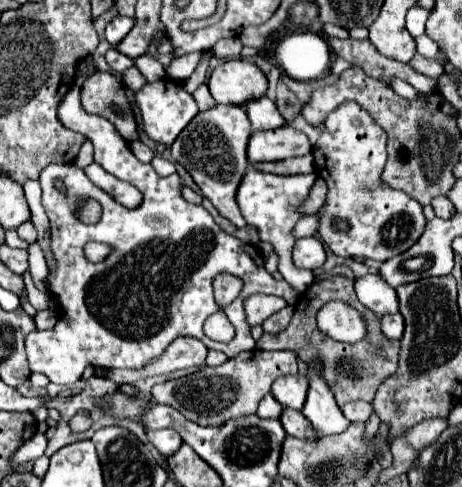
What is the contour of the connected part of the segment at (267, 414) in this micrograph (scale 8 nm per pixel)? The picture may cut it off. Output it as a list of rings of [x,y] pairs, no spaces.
[[[266,396],[258,406],[258,416],[262,416],[262,418],[280,418],[282,410],[284,408],[274,400],[274,396]]]

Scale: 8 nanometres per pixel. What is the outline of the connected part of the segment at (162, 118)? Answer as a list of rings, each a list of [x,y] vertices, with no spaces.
[[[162,78],[156,82],[148,82],[144,88],[140,88],[134,94],[134,102],[142,114],[142,130],[144,134],[164,146],[172,146],[172,142],[176,140],[176,136],[186,128],[186,124],[198,114],[198,106],[192,98],[192,94],[188,94],[184,90],[184,86],[176,80],[170,78]]]

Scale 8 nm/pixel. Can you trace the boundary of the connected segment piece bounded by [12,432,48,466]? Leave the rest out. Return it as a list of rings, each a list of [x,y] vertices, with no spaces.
[[[37,432],[16,454],[12,455],[12,465],[20,466],[43,456],[47,444],[48,440],[44,434]]]

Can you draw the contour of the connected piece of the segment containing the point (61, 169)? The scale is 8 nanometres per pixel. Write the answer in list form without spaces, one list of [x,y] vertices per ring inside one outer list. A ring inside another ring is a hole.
[[[74,86],[66,94],[64,102],[58,108],[58,116],[66,128],[72,128],[74,132],[84,134],[94,144],[94,162],[100,164],[106,172],[110,172],[118,180],[124,180],[124,182],[136,186],[144,194],[144,202],[134,210],[124,208],[110,194],[106,194],[102,188],[96,188],[96,184],[92,184],[86,178],[84,170],[78,168],[76,164],[62,164],[62,166],[50,164],[42,170],[42,174],[40,174],[42,206],[50,218],[50,224],[52,224],[52,252],[58,260],[58,270],[48,276],[48,288],[60,304],[60,318],[52,330],[46,330],[46,332],[34,330],[26,336],[26,354],[28,354],[30,370],[48,376],[50,382],[54,382],[54,384],[72,386],[74,382],[80,380],[86,364],[102,366],[102,368],[128,368],[128,370],[130,368],[146,368],[146,364],[152,364],[154,358],[162,356],[162,352],[168,348],[168,344],[172,344],[180,336],[198,338],[208,348],[220,350],[228,358],[234,358],[240,352],[252,350],[256,342],[254,342],[254,338],[250,334],[250,326],[246,322],[244,300],[252,294],[278,294],[292,304],[294,292],[288,286],[288,282],[274,280],[266,272],[264,260],[262,260],[264,256],[256,250],[256,246],[246,244],[246,242],[226,234],[202,206],[186,202],[182,196],[184,180],[178,174],[172,174],[166,178],[158,176],[150,164],[140,162],[132,154],[128,142],[116,132],[116,128],[110,122],[106,122],[100,116],[86,114],[80,104],[80,98],[78,98],[78,86]],[[58,180],[64,182],[64,190],[54,188],[54,182],[58,182]],[[80,196],[94,198],[102,204],[100,222],[82,224],[74,218],[74,204]],[[90,240],[112,244],[114,252],[110,254],[110,258],[106,258],[100,264],[88,262],[84,258],[82,250],[84,250],[84,244]],[[218,272],[230,272],[230,274],[244,280],[244,288],[242,288],[240,296],[224,308],[220,308],[216,304],[214,294],[212,294],[212,280]],[[218,310],[222,310],[228,316],[230,324],[236,328],[236,336],[226,344],[206,338],[206,334],[202,330],[204,320]]]

